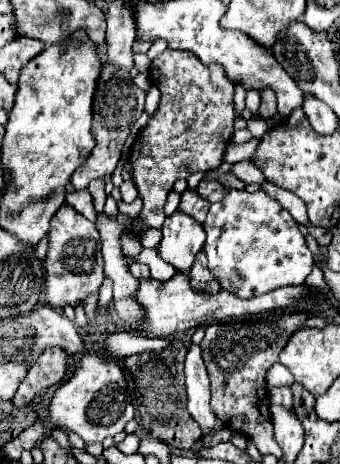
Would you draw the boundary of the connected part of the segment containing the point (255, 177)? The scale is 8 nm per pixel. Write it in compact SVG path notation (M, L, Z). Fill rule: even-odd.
M233 164L229 172L235 174L239 180L243 180L245 184L261 184L265 180L263 172L257 170L253 164Z

